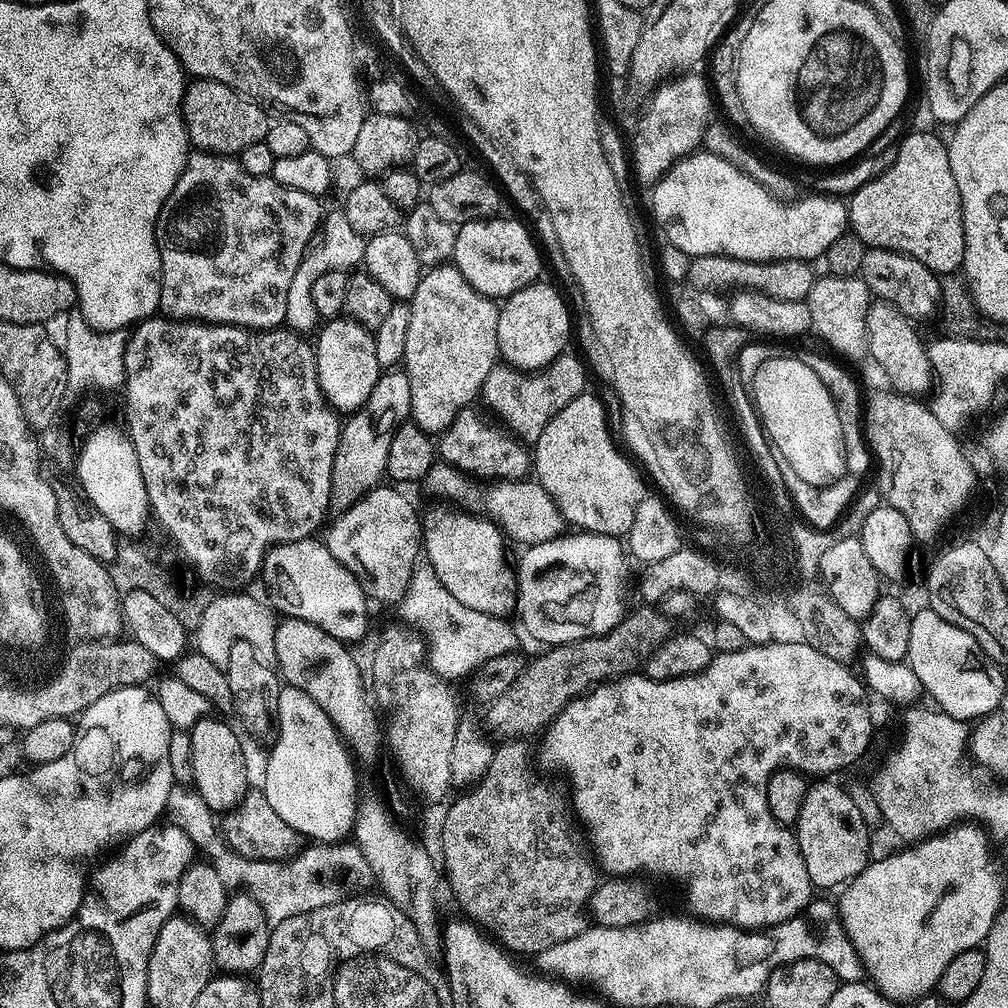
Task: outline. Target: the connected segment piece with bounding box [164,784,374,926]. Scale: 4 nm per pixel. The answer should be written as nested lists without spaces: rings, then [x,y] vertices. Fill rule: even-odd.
[[[173,785],[173,788],[170,792],[170,794],[167,795],[167,804],[164,806],[164,818],[165,821],[169,824],[174,825],[174,827],[182,830],[186,835],[191,838],[193,845],[197,847],[197,849],[200,851],[200,849],[207,855],[205,856],[207,858],[206,862],[211,866],[211,868],[214,870],[215,874],[219,878],[219,880],[222,883],[222,886],[225,886],[227,890],[230,892],[237,891],[239,888],[238,886],[244,886],[243,891],[247,893],[247,895],[251,896],[253,899],[256,900],[258,906],[261,908],[261,910],[264,912],[264,917],[267,920],[267,923],[269,925],[275,926],[277,924],[281,924],[286,920],[286,918],[292,918],[294,914],[300,914],[302,912],[309,912],[310,910],[316,910],[318,906],[330,906],[331,904],[337,904],[340,900],[347,900],[349,899],[349,896],[353,893],[351,892],[354,888],[357,888],[357,893],[364,894],[367,892],[364,892],[367,890],[368,887],[373,887],[374,884],[374,877],[372,874],[372,871],[370,870],[370,862],[366,862],[366,858],[362,854],[362,850],[357,846],[355,843],[349,842],[349,844],[340,844],[341,842],[316,842],[313,843],[311,846],[312,848],[305,847],[303,850],[296,853],[295,856],[292,857],[290,860],[254,860],[252,861],[249,859],[248,856],[240,855],[236,851],[232,850],[230,847],[228,847],[228,844],[225,843],[223,837],[218,833],[218,824],[216,821],[216,824],[214,820],[216,820],[214,813],[209,810],[209,807],[206,806],[206,802],[202,801],[202,798],[200,795],[198,795],[195,791],[195,789],[192,789],[188,786],[183,785]]]

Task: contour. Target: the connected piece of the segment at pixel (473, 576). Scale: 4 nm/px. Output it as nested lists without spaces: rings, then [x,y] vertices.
[[[456,510],[460,512],[440,512],[432,521],[427,521],[426,527],[422,532],[422,552],[426,557],[427,563],[431,564],[432,569],[438,574],[440,581],[448,590],[450,594],[454,594],[454,598],[458,598],[458,602],[462,602],[462,606],[470,606],[470,610],[482,610],[482,614],[490,614],[491,616],[499,616],[501,618],[508,618],[517,611],[518,605],[516,603],[516,572],[508,565],[508,556],[504,553],[504,542],[506,543],[506,536],[491,520],[485,518],[480,514],[473,514],[467,510]]]

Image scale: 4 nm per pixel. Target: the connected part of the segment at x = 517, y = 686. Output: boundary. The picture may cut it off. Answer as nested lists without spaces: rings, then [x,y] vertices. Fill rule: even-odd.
[[[641,606],[627,613],[624,619],[601,636],[575,640],[569,644],[557,644],[547,649],[545,656],[528,660],[520,676],[497,700],[487,705],[483,727],[496,742],[512,742],[539,733],[577,696],[596,687],[597,684],[635,673],[663,640],[670,635],[670,620],[652,606]]]

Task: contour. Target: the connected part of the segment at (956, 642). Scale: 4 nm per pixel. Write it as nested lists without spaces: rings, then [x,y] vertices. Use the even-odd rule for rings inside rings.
[[[921,606],[912,612],[910,622],[910,650],[906,663],[918,674],[927,699],[940,711],[950,714],[956,720],[973,722],[981,716],[987,718],[997,711],[1006,691],[1005,673],[1000,665],[988,659],[988,656],[958,626],[946,622],[937,612],[927,606]]]

